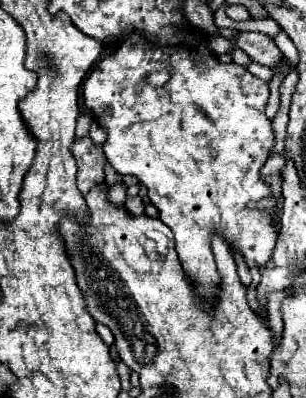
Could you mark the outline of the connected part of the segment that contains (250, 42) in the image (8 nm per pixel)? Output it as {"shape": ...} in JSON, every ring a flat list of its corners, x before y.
{"shape":[[237,33,229,39,235,47,243,49,253,61,265,65,265,67,273,67,279,61,279,47,273,43,273,39,269,39,265,33]]}

